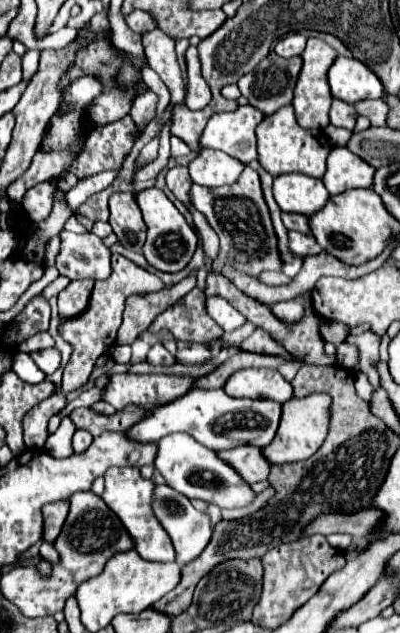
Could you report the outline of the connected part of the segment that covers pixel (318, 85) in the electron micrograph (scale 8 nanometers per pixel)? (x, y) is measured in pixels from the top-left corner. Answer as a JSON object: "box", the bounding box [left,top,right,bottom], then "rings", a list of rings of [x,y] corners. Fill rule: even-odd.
{"box":[292,37,336,129],"rings":[[[314,37],[308,39],[308,45],[302,53],[304,65],[302,65],[300,77],[296,81],[294,99],[292,99],[296,121],[304,129],[324,129],[326,125],[330,124],[328,113],[333,97],[328,81],[326,81],[326,73],[328,73],[330,65],[334,63],[334,59],[336,59],[336,51],[330,45],[326,45],[322,39],[314,39]]]}

